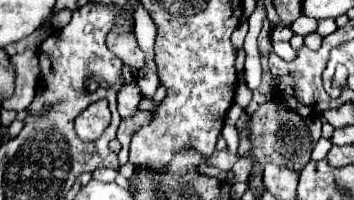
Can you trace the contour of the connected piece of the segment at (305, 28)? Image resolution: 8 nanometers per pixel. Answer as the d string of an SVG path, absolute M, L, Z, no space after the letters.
M301 16L301 18L297 18L291 24L291 30L295 34L301 34L301 36L307 36L307 34L315 32L315 28L317 28L317 20L315 18L309 18L309 16Z

